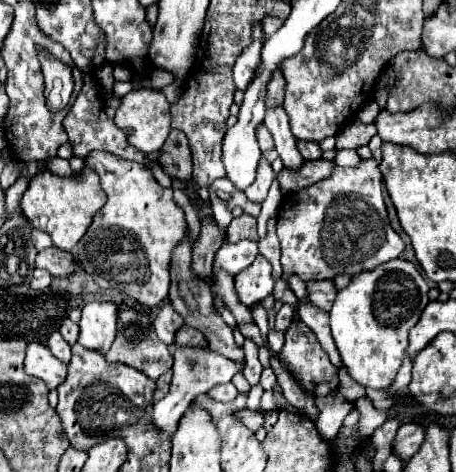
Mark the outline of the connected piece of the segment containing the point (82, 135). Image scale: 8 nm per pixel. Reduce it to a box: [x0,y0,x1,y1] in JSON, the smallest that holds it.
[63,73,149,165]

